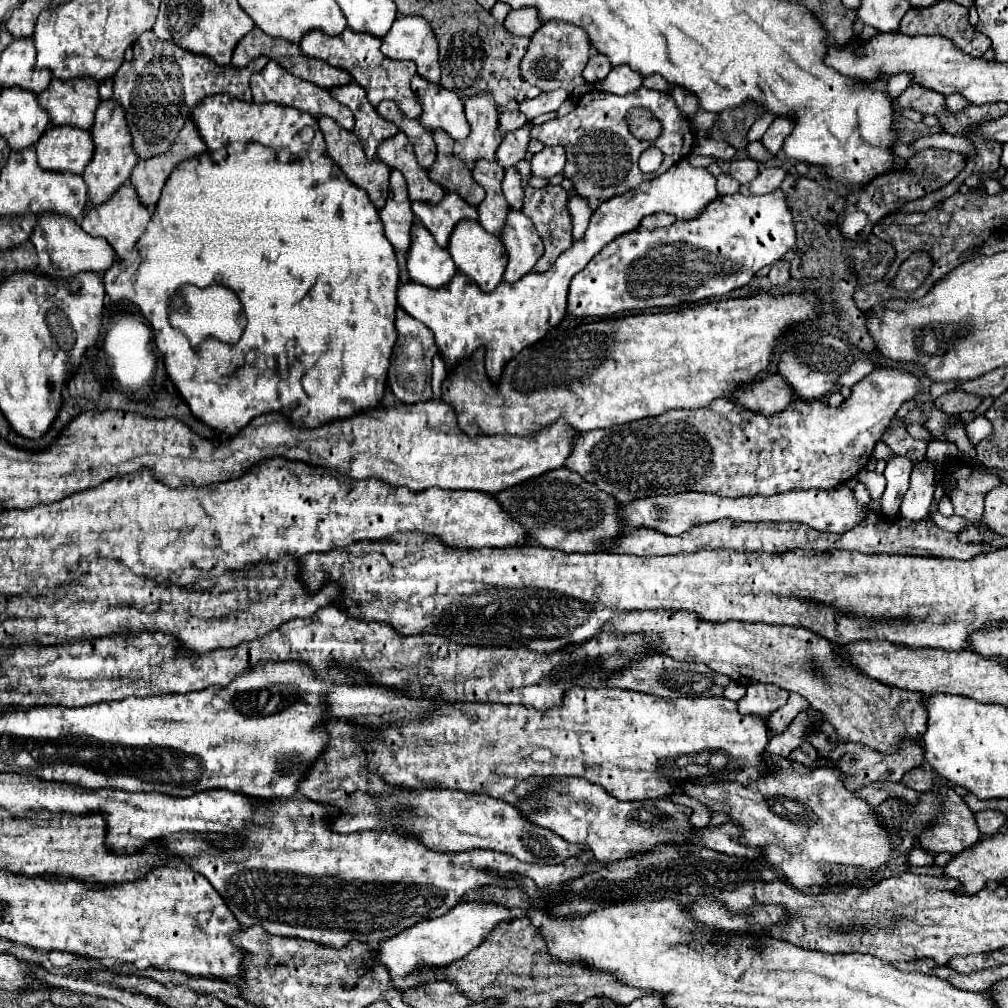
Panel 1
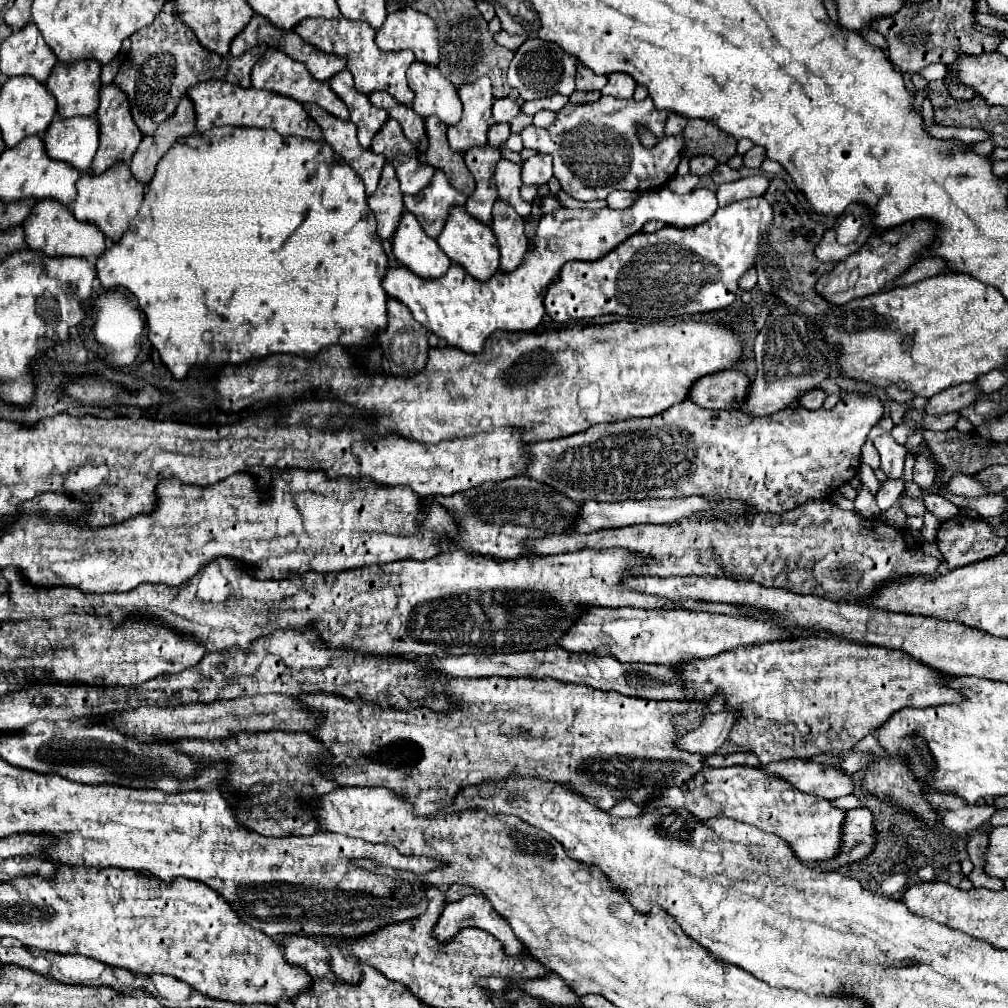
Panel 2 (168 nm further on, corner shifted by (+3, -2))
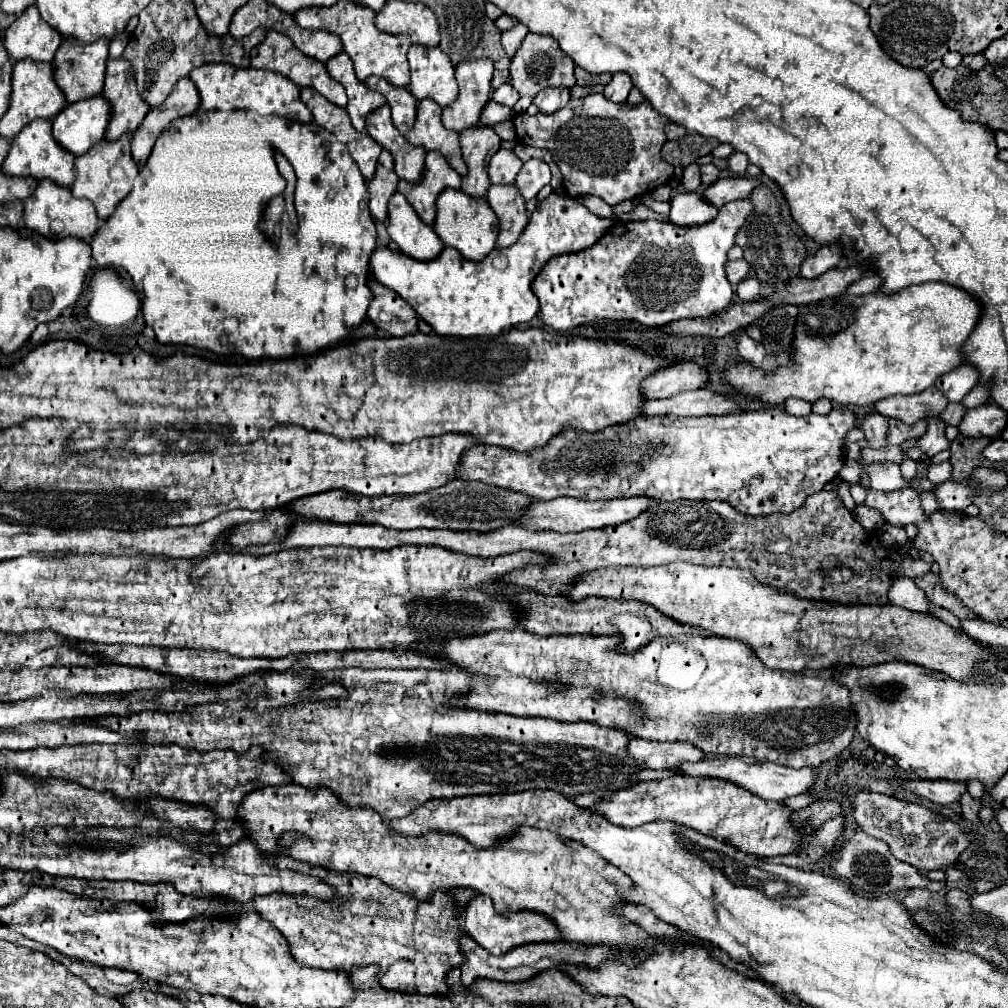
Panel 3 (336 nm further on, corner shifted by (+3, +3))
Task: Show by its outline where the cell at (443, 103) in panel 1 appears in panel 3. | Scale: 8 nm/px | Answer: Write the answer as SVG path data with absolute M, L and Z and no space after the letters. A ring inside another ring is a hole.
M411 45L407 57L411 65L411 83L407 89L415 99L433 99L441 107L457 99L459 91L453 65L439 47Z

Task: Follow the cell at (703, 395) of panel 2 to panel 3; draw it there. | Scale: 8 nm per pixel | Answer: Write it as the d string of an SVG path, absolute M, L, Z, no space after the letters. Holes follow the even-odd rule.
M687 361L673 367L665 367L655 375L647 377L643 381L643 395L647 399L659 399L659 397L671 397L683 391L709 387L709 385L711 385L709 371L697 363Z

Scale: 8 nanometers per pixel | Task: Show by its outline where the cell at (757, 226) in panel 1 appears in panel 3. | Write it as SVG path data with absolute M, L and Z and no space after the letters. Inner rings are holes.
M737 199L723 205L717 217L695 227L679 227L669 221L633 221L615 223L593 247L553 257L537 275L533 291L539 299L539 315L545 325L557 331L569 331L581 323L599 319L627 319L643 325L661 327L679 319L697 319L725 311L733 299L733 287L725 275L727 253L735 245L735 235L753 211L749 199Z

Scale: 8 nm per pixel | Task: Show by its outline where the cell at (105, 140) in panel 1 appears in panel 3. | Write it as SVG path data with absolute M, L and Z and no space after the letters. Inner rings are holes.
M121 57L107 61L103 97L111 105L105 141L115 141L125 133L133 133L149 111L149 105L139 97L129 63Z

